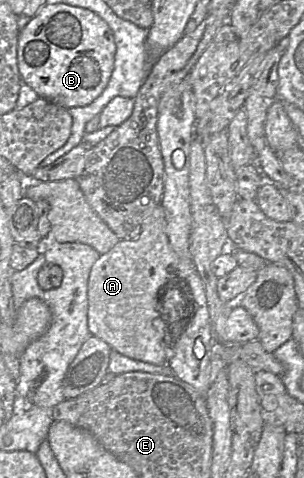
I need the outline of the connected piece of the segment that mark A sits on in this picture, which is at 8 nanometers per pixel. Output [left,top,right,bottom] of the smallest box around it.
[88,204,178,365]

